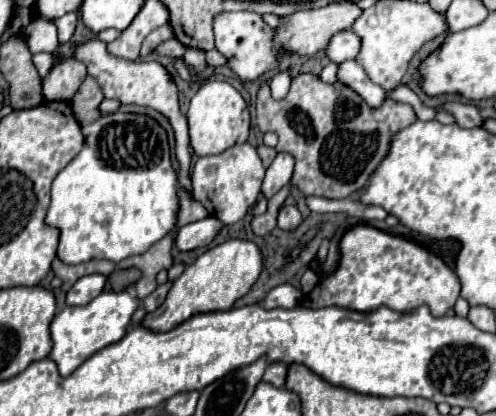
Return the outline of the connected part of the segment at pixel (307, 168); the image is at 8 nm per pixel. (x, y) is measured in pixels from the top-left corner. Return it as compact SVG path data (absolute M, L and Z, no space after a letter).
M300 74L292 80L288 96L280 102L272 100L268 84L262 84L258 92L258 102L256 102L256 118L258 118L258 128L262 132L278 134L276 150L288 152L294 156L296 166L294 166L292 184L302 188L306 196L314 194L314 196L332 198L332 200L342 200L342 198L350 198L352 194L356 194L368 184L372 172L388 156L394 136L406 126L410 126L416 120L416 114L412 106L394 102L390 98L386 98L382 106L372 108L356 92L344 88L340 82L324 84L314 74Z

